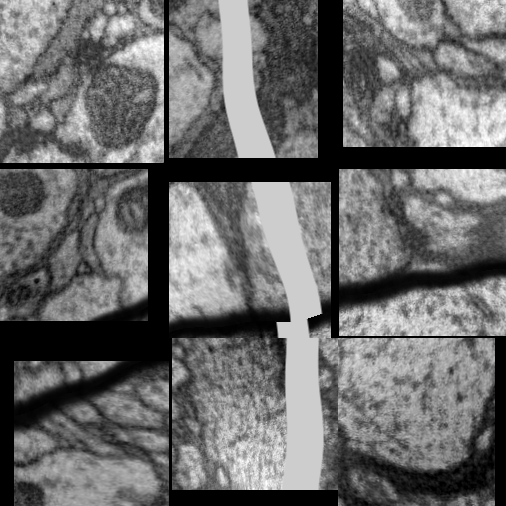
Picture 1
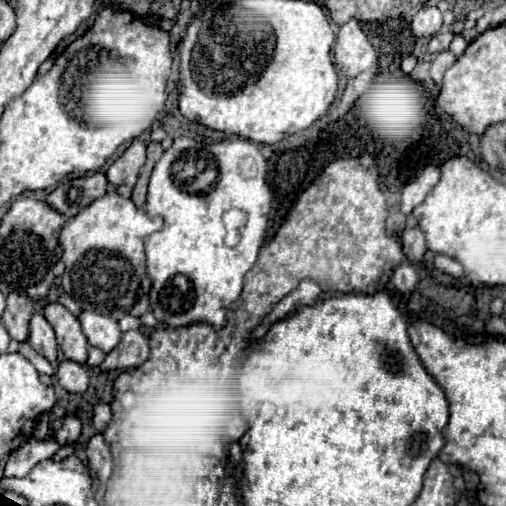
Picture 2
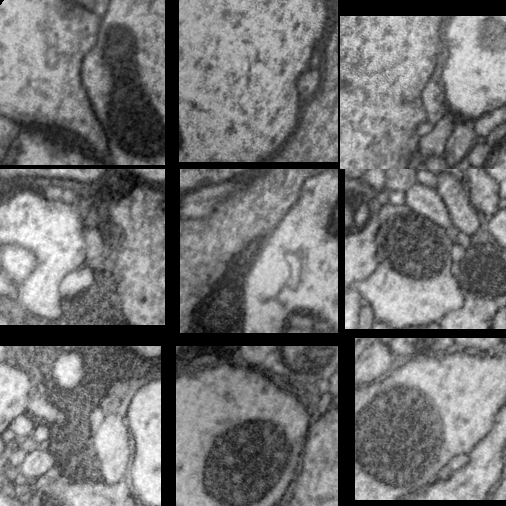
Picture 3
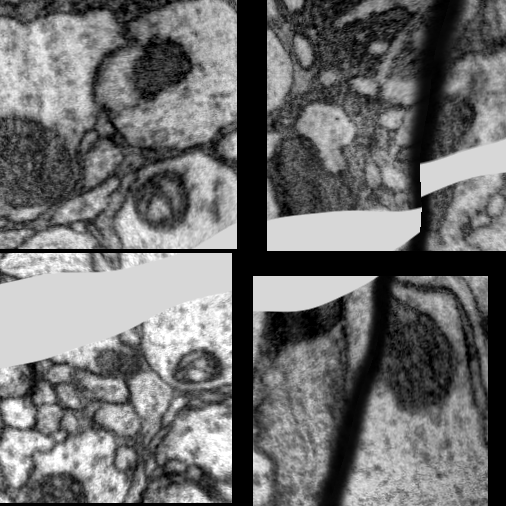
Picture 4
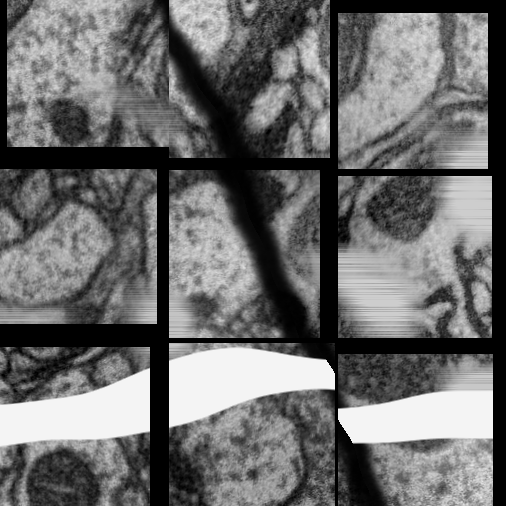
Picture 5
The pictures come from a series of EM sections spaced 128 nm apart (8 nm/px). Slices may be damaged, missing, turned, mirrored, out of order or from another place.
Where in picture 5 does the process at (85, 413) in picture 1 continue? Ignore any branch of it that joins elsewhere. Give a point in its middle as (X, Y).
(134, 499)

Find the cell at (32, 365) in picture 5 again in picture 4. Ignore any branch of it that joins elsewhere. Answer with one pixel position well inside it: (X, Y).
(49, 417)

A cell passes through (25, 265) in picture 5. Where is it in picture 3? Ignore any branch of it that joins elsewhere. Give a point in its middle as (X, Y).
(412, 284)

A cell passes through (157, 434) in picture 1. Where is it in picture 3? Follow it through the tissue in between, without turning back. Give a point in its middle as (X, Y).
(436, 165)

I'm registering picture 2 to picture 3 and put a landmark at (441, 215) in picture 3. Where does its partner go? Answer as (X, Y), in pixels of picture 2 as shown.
(80, 310)

